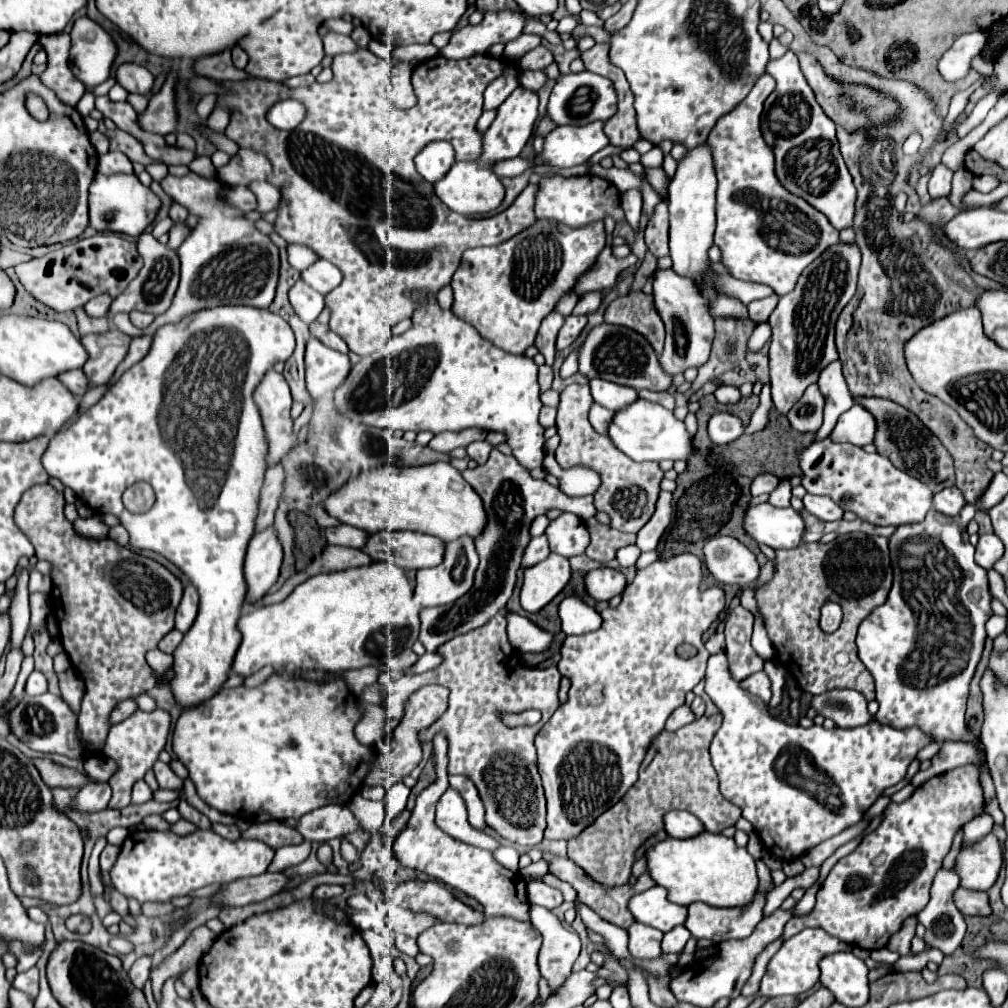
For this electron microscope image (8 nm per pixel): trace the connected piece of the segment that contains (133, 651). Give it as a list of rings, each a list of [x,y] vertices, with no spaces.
[[[49,483],[33,485],[23,493],[15,507],[15,523],[33,543],[37,559],[43,559],[51,565],[51,609],[61,629],[61,645],[85,681],[85,695],[81,699],[79,711],[79,731],[85,747],[97,755],[101,753],[111,729],[109,717],[115,705],[127,697],[147,693],[155,687],[157,679],[145,661],[145,653],[155,649],[157,641],[161,641],[173,629],[173,617],[183,595],[183,583],[161,563],[135,553],[109,537],[89,539],[79,535],[73,529],[73,523],[65,519],[63,507],[65,497],[55,487]]]

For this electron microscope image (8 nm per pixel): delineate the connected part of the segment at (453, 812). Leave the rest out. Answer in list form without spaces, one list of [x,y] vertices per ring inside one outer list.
[[[447,789],[443,793],[443,797],[437,803],[437,817],[435,823],[441,831],[449,833],[453,839],[471,843],[475,847],[493,851],[499,847],[499,843],[495,839],[491,839],[485,833],[479,833],[477,829],[473,829],[465,817],[465,803],[461,801],[461,795],[455,789]]]

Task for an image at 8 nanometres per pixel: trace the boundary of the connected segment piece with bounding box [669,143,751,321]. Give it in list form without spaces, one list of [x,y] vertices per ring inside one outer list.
[[[703,143],[697,149],[687,151],[685,159],[679,161],[673,181],[669,183],[669,225],[671,225],[669,251],[671,251],[673,269],[681,275],[693,277],[705,289],[705,295],[713,299],[711,303],[713,317],[735,317],[743,321],[751,321],[745,305],[725,295],[717,295],[707,285],[707,277],[709,277],[707,249],[713,245],[713,231],[715,231],[715,189],[717,189],[717,177],[713,169],[711,149],[707,147],[707,143]]]

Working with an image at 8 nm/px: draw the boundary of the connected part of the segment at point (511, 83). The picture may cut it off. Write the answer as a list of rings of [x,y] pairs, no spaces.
[[[509,61],[509,67],[505,69],[505,73],[485,89],[483,109],[497,109],[517,89],[517,85],[519,85],[517,61]]]

